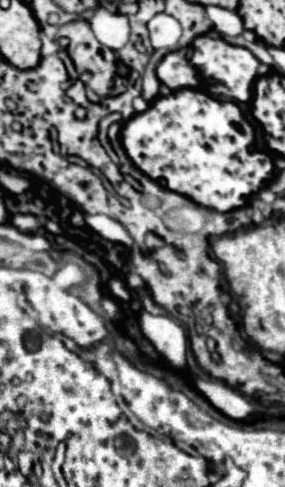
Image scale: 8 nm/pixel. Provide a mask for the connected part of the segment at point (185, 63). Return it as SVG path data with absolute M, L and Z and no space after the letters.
M201 35L201 37L195 37L187 47L167 53L157 65L157 77L171 91L183 89L183 87L193 87L193 89L207 87L211 95L217 99L247 103L251 99L251 89L257 79L257 67L259 67L259 61L251 51L229 45L221 37L213 39L209 35Z

